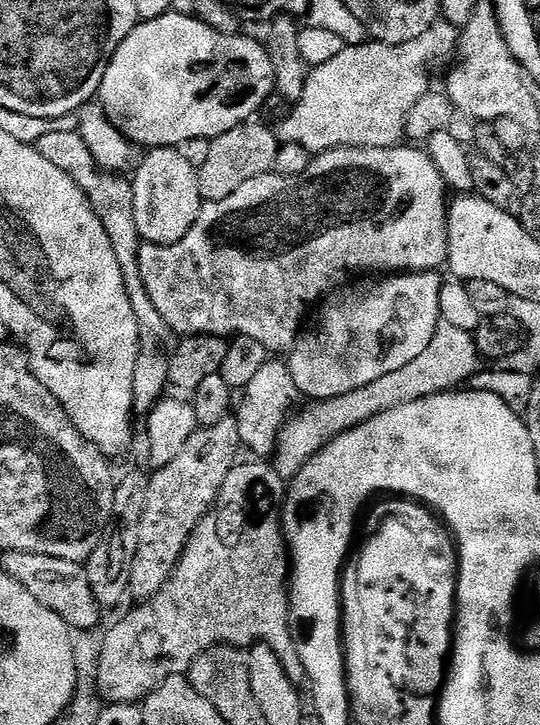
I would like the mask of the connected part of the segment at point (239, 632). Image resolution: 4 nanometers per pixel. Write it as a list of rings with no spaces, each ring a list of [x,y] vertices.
[[[237,463],[236,467],[230,470],[230,474],[226,474],[226,482],[222,482],[222,490],[218,494],[216,505],[204,515],[202,522],[198,522],[196,533],[191,536],[188,544],[184,547],[182,558],[176,564],[175,570],[172,571],[172,577],[166,582],[166,586],[162,586],[162,590],[158,590],[158,594],[154,594],[149,600],[137,603],[135,605],[136,609],[133,612],[126,613],[112,629],[108,628],[105,631],[105,645],[102,649],[102,658],[98,665],[97,690],[109,705],[136,704],[143,701],[144,697],[149,696],[159,684],[166,682],[166,678],[187,674],[194,662],[194,658],[198,658],[206,650],[221,646],[231,646],[241,650],[247,650],[253,644],[270,646],[270,650],[274,650],[274,654],[278,654],[278,662],[282,662],[286,674],[290,674],[293,682],[297,686],[305,683],[304,667],[302,666],[302,658],[298,654],[294,625],[292,623],[290,553],[288,542],[284,539],[284,518],[282,513],[284,510],[284,497],[286,495],[286,481],[277,474],[275,467],[271,463],[252,463],[256,464]]]

